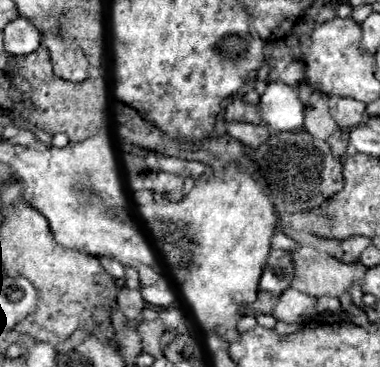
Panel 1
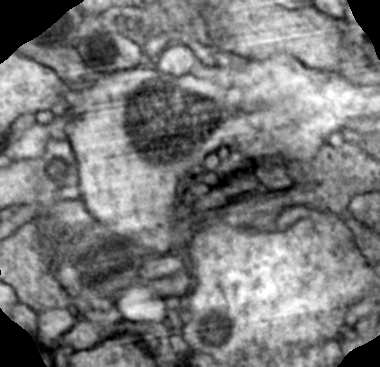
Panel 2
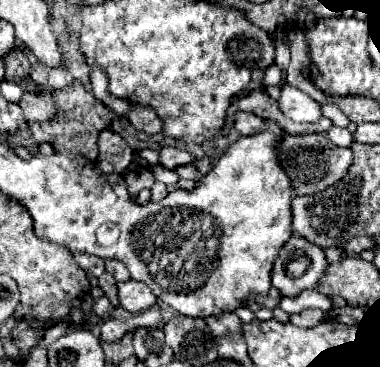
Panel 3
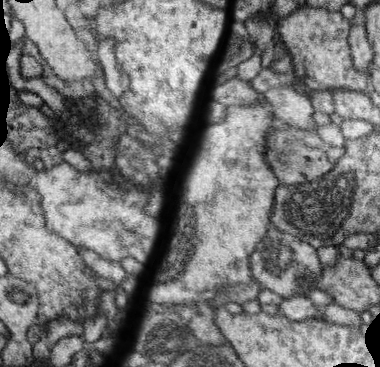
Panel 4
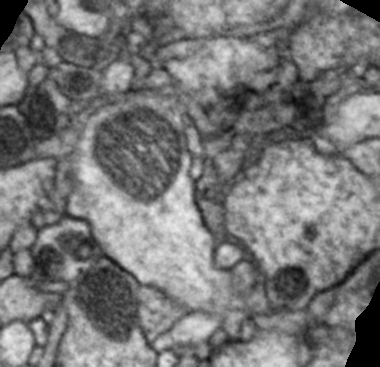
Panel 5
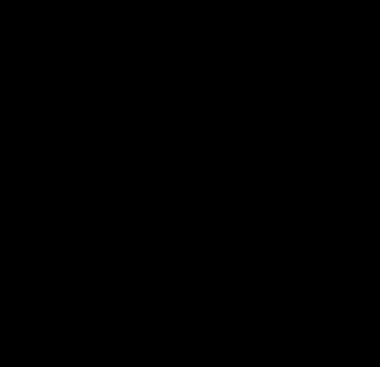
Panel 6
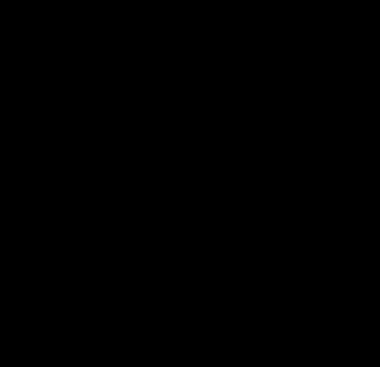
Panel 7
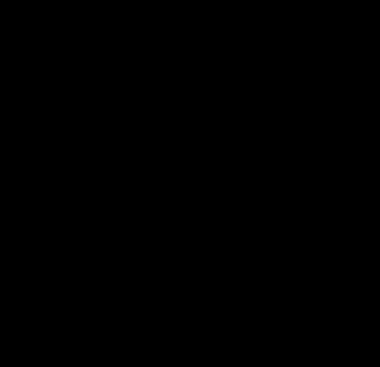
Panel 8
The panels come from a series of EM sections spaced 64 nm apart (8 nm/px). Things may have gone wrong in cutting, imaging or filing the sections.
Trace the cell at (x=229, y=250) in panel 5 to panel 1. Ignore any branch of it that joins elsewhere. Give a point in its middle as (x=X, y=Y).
(x=254, y=137)

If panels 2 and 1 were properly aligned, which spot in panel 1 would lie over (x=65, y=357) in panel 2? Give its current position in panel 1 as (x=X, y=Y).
(x=377, y=103)

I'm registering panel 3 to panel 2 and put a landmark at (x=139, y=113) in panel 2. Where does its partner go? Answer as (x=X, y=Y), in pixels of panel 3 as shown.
(x=197, y=270)

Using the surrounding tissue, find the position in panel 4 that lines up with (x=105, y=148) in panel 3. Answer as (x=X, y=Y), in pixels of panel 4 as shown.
(x=128, y=155)

